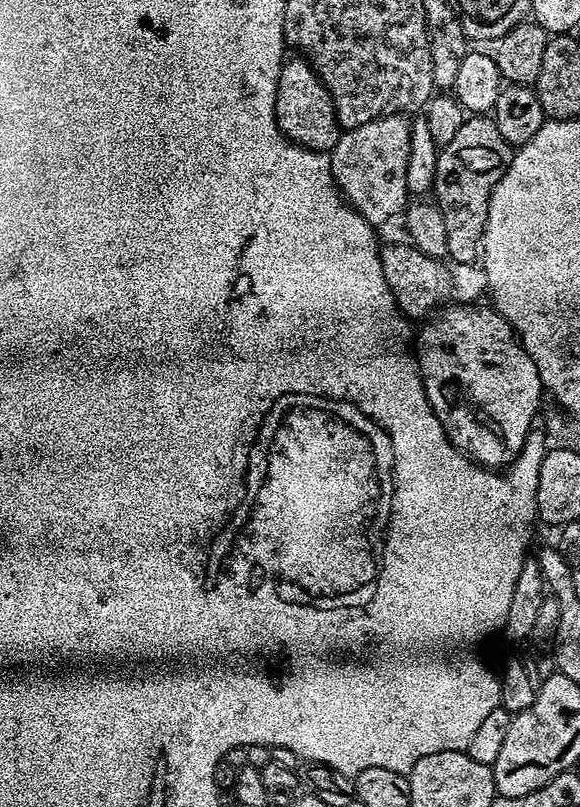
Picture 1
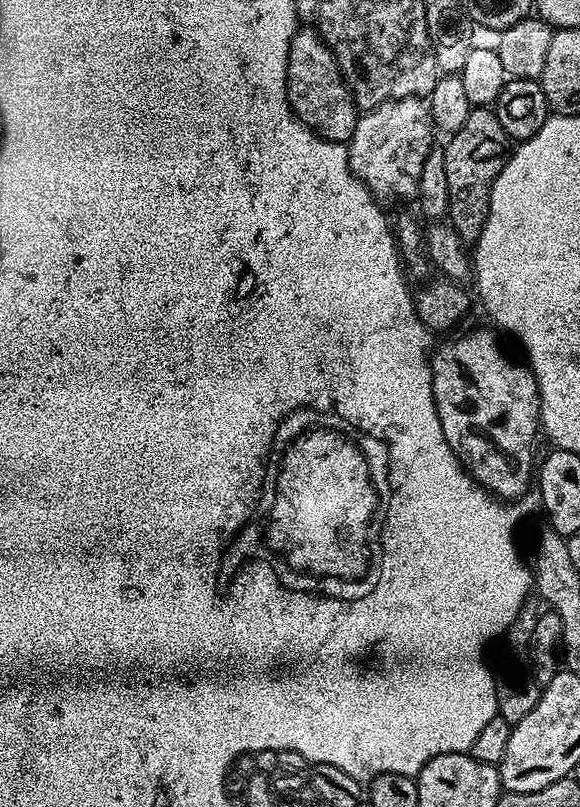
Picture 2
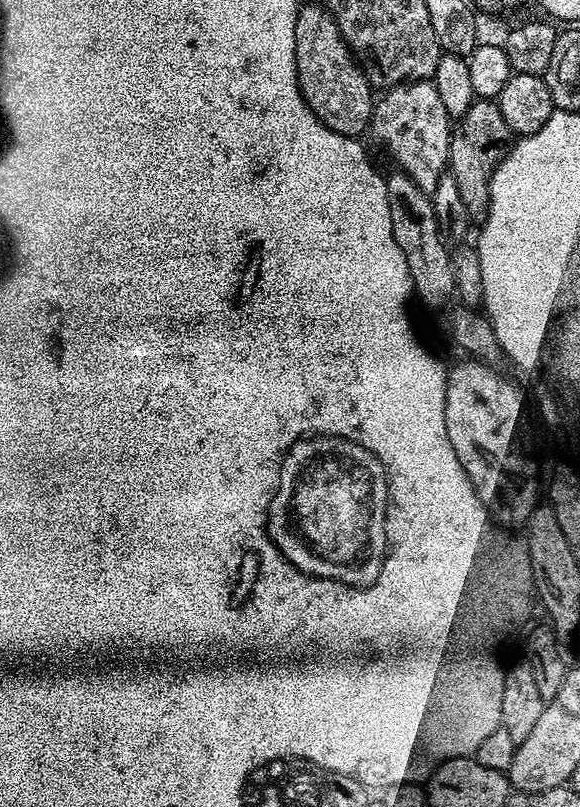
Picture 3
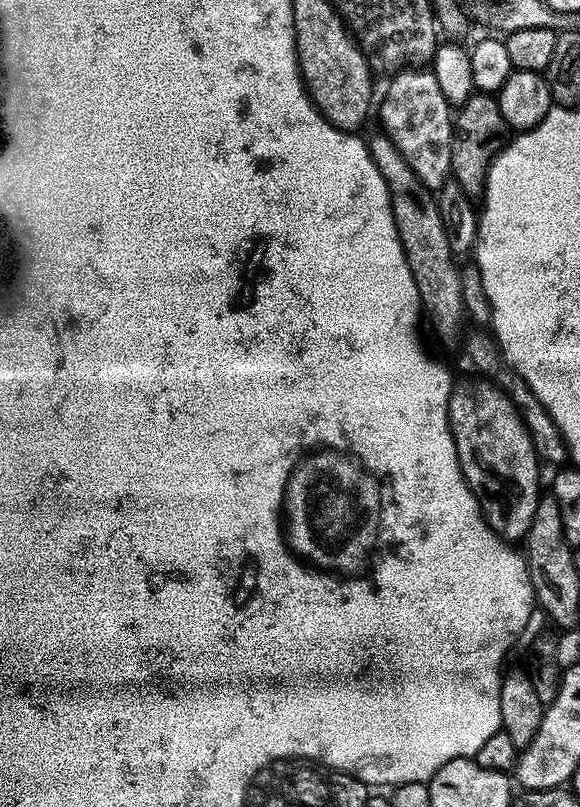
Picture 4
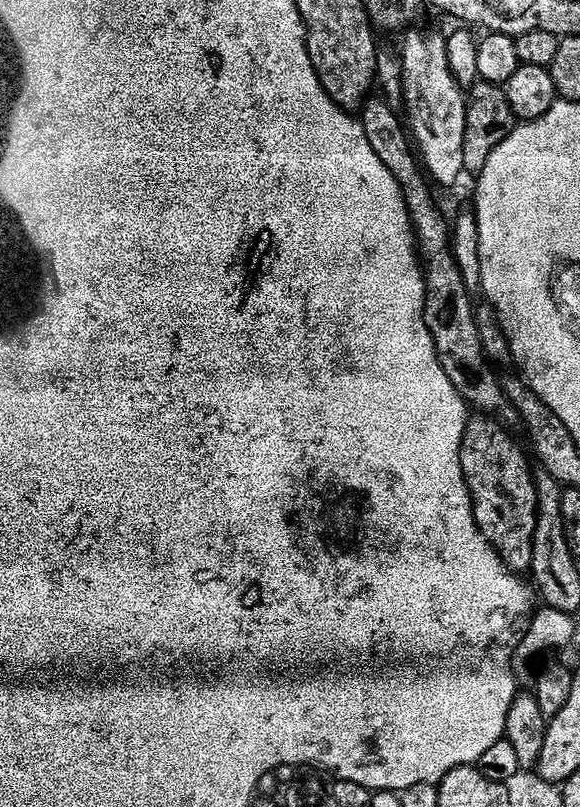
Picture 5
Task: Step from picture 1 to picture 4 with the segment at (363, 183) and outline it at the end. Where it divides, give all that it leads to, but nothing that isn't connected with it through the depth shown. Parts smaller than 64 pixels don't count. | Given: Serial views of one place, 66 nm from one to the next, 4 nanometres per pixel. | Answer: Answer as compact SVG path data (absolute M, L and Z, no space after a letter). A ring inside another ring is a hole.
M405 67L389 80L392 81L388 84L388 100L378 104L383 131L408 159L414 174L418 174L428 188L439 190L449 183L452 176L453 105L442 92L442 86L438 86L438 78L427 67Z

